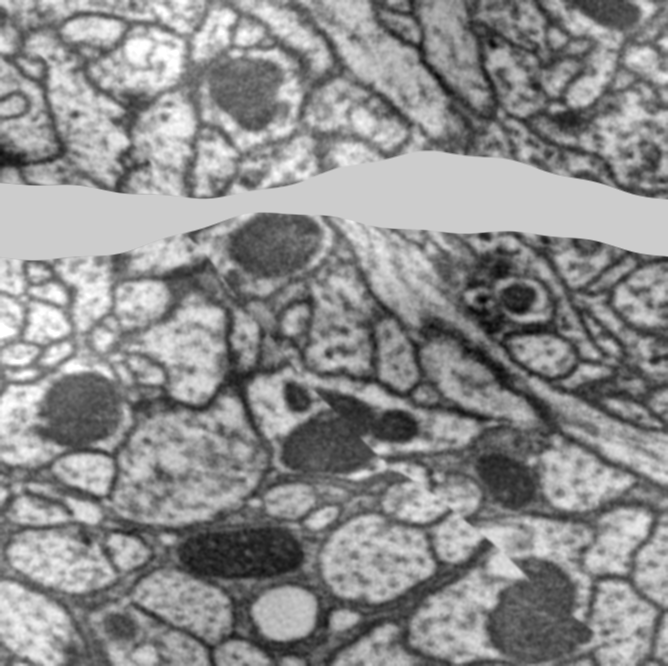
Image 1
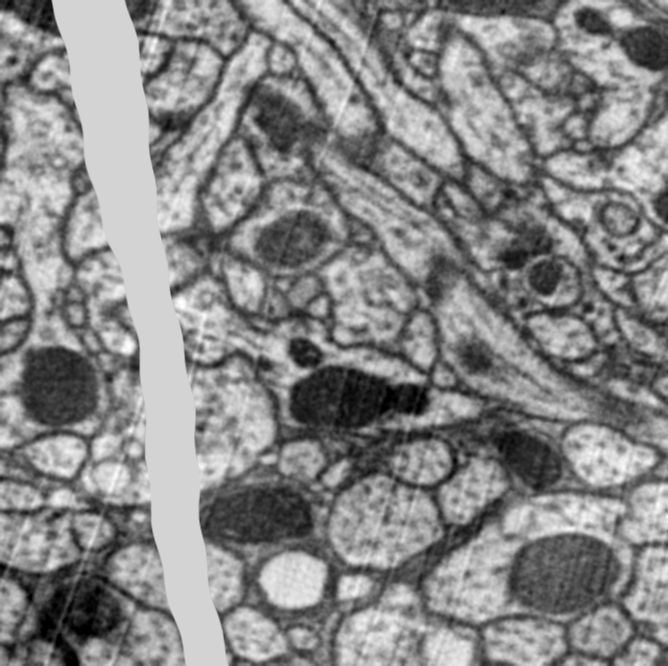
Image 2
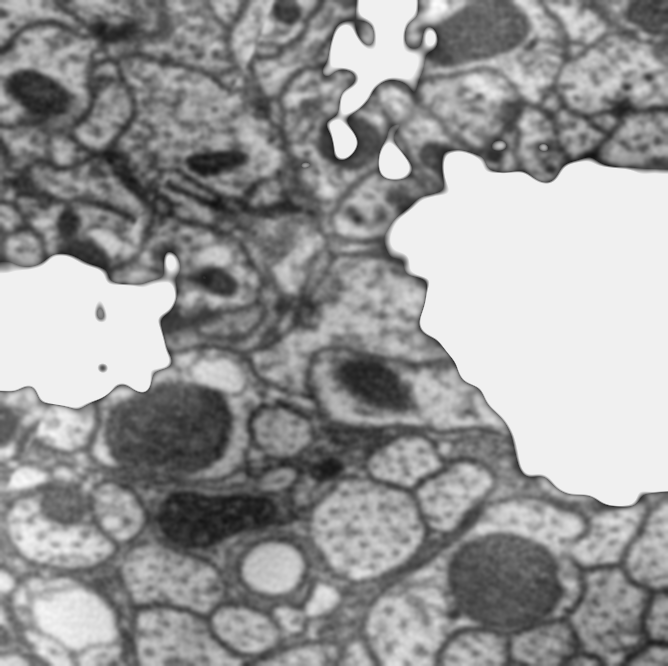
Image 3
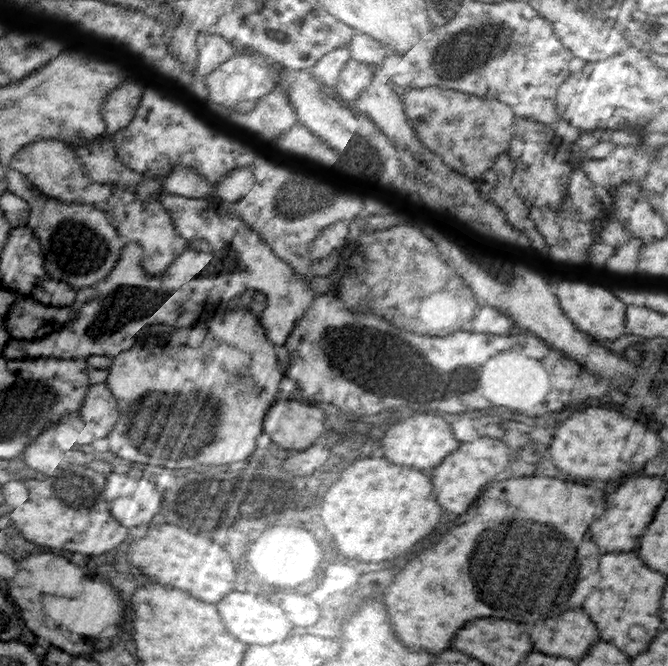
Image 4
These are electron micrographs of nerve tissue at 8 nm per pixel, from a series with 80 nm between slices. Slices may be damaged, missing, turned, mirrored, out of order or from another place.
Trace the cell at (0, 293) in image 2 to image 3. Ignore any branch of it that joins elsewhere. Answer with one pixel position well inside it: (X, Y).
(24, 257)

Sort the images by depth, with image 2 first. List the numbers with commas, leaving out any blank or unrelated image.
2, 1, 4, 3

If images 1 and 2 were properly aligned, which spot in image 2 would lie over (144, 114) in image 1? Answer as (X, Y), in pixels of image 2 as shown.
(179, 136)

